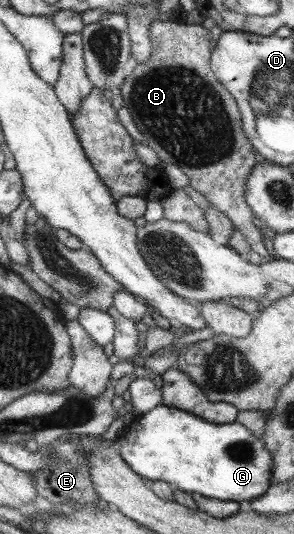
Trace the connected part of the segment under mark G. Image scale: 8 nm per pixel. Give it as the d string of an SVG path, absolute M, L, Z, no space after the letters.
M159 404L151 411L137 415L137 418L128 425L127 430L116 438L114 444L122 461L139 477L151 481L164 481L175 490L192 495L199 494L221 501L251 501L264 495L271 484L271 454L260 438L256 438L237 421L217 425L214 422L203 421L203 418L195 417L185 410Z

